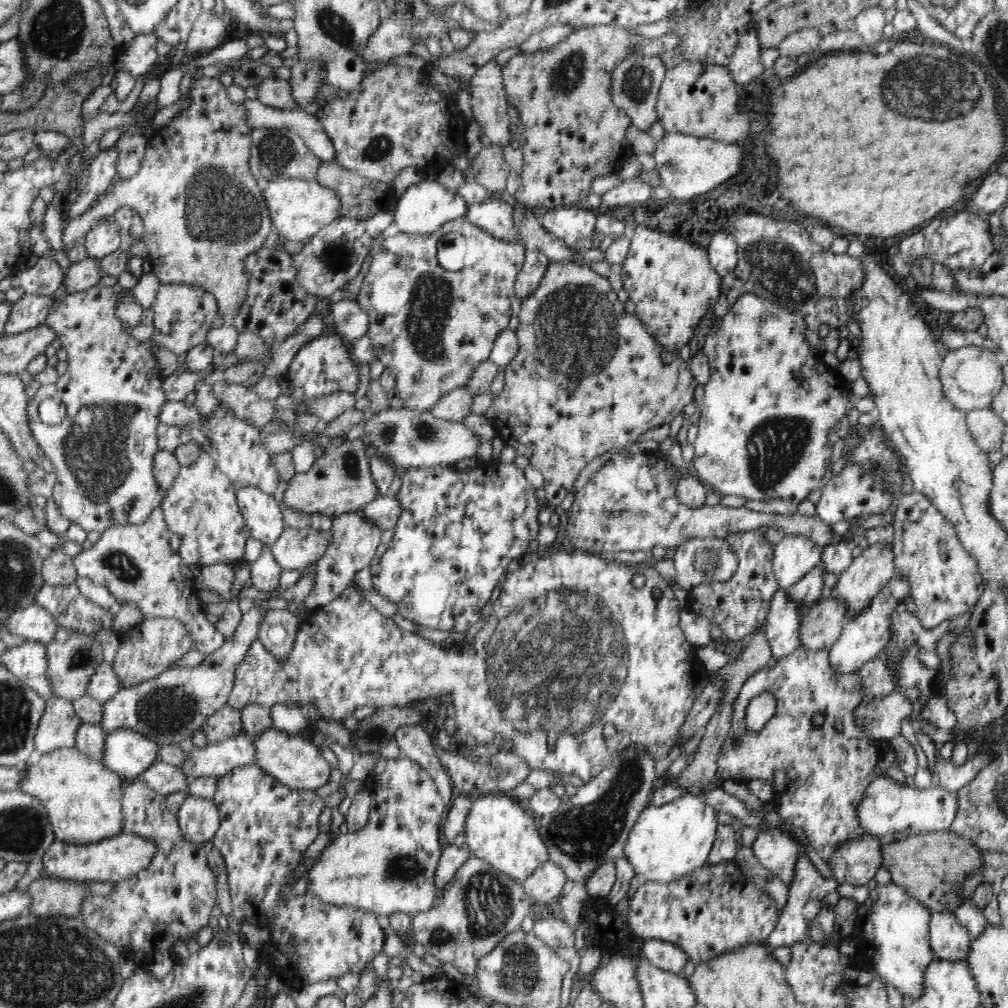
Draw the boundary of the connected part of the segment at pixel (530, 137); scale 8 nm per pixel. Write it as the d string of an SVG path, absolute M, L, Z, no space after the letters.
M613 24L579 27L553 47L536 53L522 53L514 56L502 69L504 90L508 104L514 108L525 126L523 169L521 184L516 189L515 200L528 208L583 205L583 199L590 192L590 184L596 176L616 174L622 168L620 158L628 150L626 130L630 128L630 116L614 105L610 80L616 66L627 60L644 37L632 34L630 28Z

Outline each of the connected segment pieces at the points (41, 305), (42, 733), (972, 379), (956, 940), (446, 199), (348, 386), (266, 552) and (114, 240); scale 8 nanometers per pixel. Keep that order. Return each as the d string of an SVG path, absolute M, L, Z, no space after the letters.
M24 295L12 306L12 312L5 324L5 334L20 334L32 328L44 325L48 312L56 300L49 296Z
M52 696L45 699L45 705L34 736L35 748L42 753L48 753L58 748L74 747L74 738L82 722L72 707L72 701Z
M978 344L948 351L939 366L939 379L946 399L957 412L965 414L991 407L994 398L1001 393L1004 363L1000 353Z
M932 913L929 924L930 945L936 959L966 961L971 950L969 930L960 924L953 913Z
M437 179L433 181L420 181L411 185L401 194L400 198L392 203L394 216L393 231L406 234L434 234L446 222L454 218L467 217L469 204L458 193L452 193L442 187Z
M320 336L300 346L285 376L293 384L293 393L290 396L301 402L299 410L295 412L299 416L307 413L308 402L312 402L312 399L338 391L354 395L358 388L358 362L350 357L349 346L342 337Z
M264 548L259 557L250 565L252 586L255 586L262 595L279 588L281 566L274 558L270 548Z
M111 218L92 224L85 234L84 246L93 259L104 258L120 248L120 226Z

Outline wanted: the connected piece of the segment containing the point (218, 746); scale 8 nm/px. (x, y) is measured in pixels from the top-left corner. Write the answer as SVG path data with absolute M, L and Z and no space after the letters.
M246 734L238 735L234 738L222 740L219 743L211 743L206 748L194 748L186 753L186 760L180 764L180 769L184 771L186 777L196 779L203 776L220 777L228 772L232 772L238 766L256 763L256 747Z

